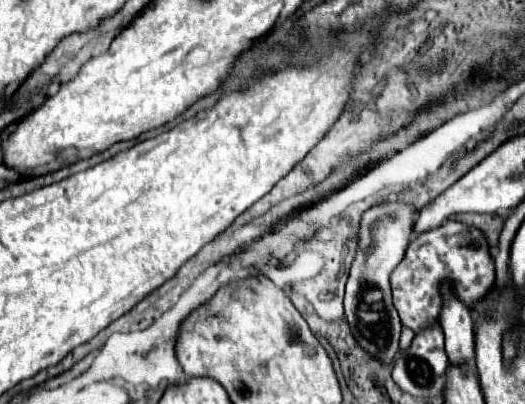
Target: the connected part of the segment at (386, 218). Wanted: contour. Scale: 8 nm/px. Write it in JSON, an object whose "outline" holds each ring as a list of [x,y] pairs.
{"outline":[[[384,201],[380,205],[370,207],[362,219],[358,229],[358,249],[356,257],[350,267],[348,283],[346,283],[346,297],[344,297],[344,313],[348,325],[356,341],[374,357],[382,359],[384,363],[392,363],[398,353],[398,339],[400,339],[400,317],[392,305],[392,291],[390,291],[390,273],[402,261],[404,251],[412,239],[414,217],[418,211],[414,205],[402,201]]]}

